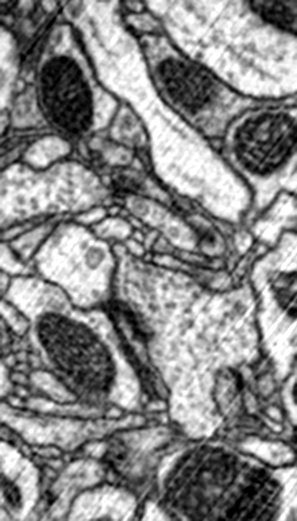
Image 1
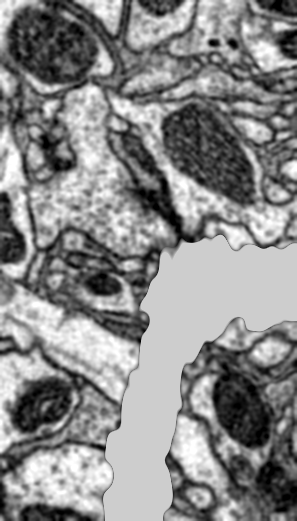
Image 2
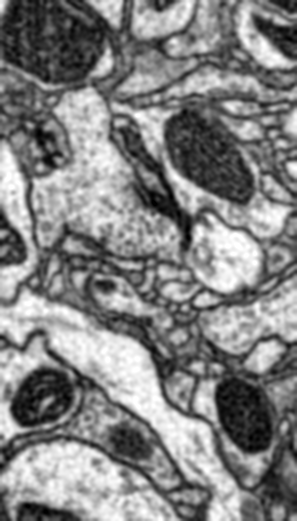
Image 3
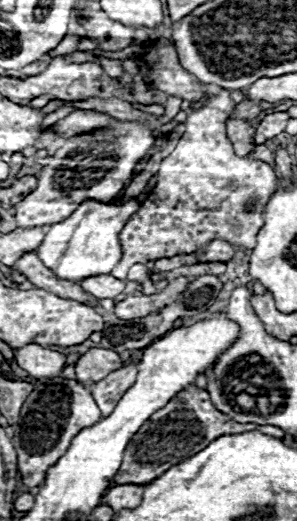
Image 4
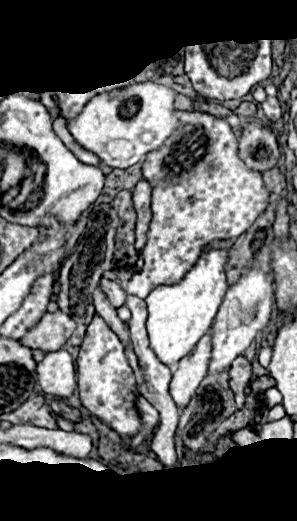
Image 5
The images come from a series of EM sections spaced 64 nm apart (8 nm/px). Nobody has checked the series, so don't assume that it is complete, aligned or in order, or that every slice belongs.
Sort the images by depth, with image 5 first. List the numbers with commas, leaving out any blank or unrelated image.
5, 4, 1, 3, 2

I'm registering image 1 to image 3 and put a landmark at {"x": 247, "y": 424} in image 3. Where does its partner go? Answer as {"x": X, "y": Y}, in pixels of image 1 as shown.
{"x": 67, "y": 87}

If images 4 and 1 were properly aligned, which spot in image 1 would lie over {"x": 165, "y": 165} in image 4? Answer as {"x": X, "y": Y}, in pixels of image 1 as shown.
{"x": 153, "y": 357}

